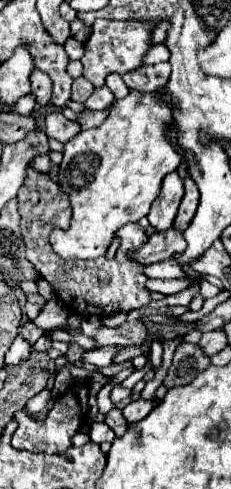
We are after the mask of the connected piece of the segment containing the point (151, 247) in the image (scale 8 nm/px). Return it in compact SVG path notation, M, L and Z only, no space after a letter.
M168 229L168 233L150 235L148 241L140 249L130 251L128 257L140 265L152 265L170 259L174 253L180 253L182 249L184 249L182 233L176 233L176 229Z

